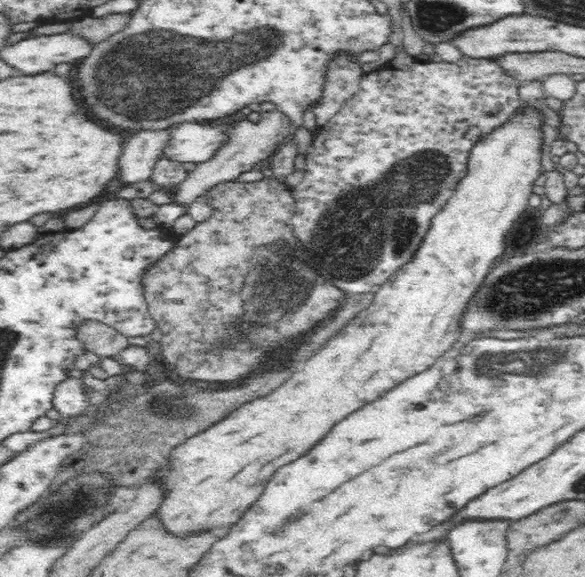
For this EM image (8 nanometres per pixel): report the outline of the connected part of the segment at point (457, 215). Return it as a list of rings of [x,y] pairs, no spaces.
[[[527,109],[520,113],[517,110],[506,126],[479,142],[467,162],[468,176],[456,186],[456,194],[452,196],[452,202],[444,206],[442,214],[436,214],[436,222],[432,222],[432,230],[428,230],[428,238],[424,238],[414,262],[408,262],[396,278],[390,278],[380,286],[372,306],[362,310],[332,342],[328,342],[328,346],[324,346],[324,350],[318,350],[308,358],[302,370],[272,394],[257,396],[242,404],[225,419],[172,449],[164,466],[157,467],[146,480],[161,490],[156,516],[170,534],[186,538],[196,532],[234,524],[236,518],[256,502],[266,482],[282,464],[306,454],[332,430],[332,426],[368,403],[380,400],[400,383],[430,369],[447,350],[462,341],[456,324],[460,322],[460,310],[472,296],[472,290],[480,286],[492,264],[505,252],[506,232],[529,206],[532,187],[541,181],[543,125],[538,112]]]

